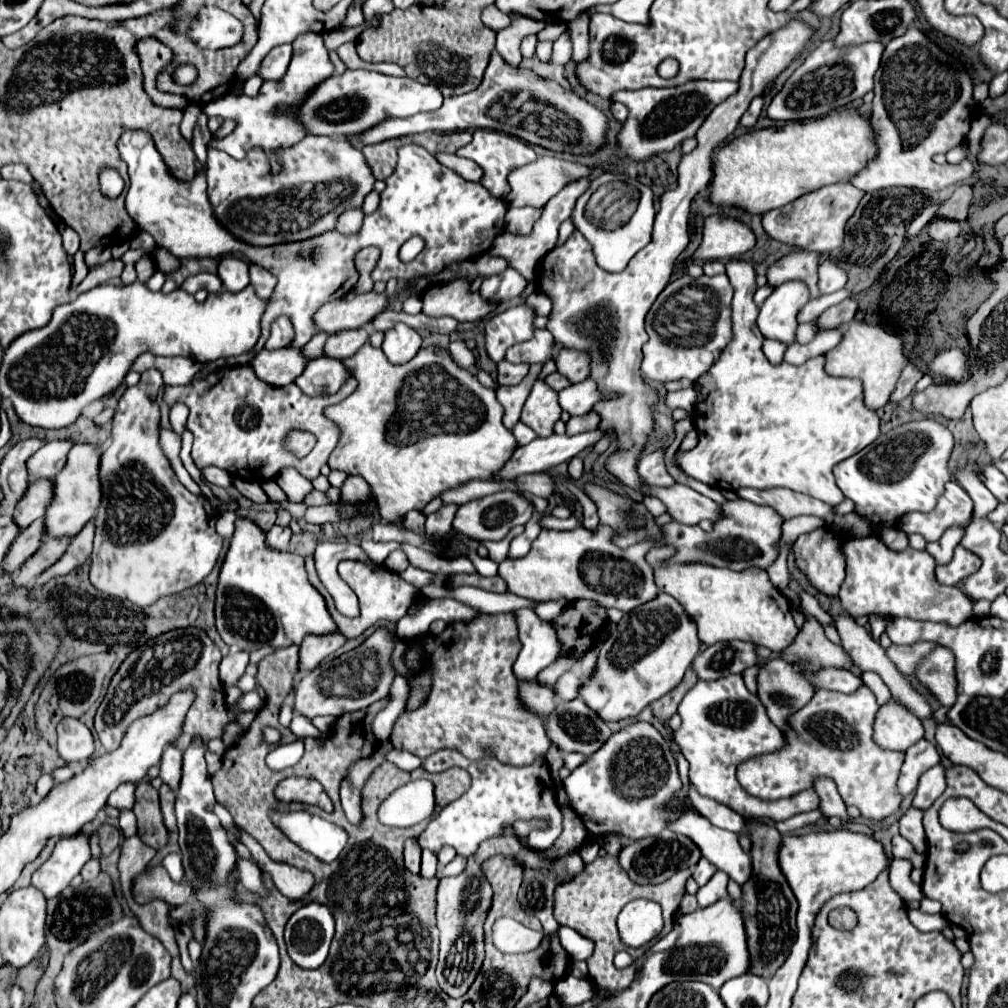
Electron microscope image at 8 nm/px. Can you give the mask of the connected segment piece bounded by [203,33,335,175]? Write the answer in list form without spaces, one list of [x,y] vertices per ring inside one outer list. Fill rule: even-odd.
[[[303,33],[293,41],[293,59],[291,65],[285,73],[283,79],[279,81],[265,81],[259,89],[259,95],[255,99],[241,95],[235,97],[231,93],[207,103],[203,107],[205,115],[221,115],[221,117],[231,117],[237,121],[237,129],[223,137],[223,139],[213,139],[209,141],[209,149],[219,149],[229,153],[233,159],[243,159],[251,149],[263,149],[269,165],[271,165],[271,175],[281,173],[281,159],[275,153],[277,149],[289,149],[297,145],[305,135],[307,129],[299,121],[299,107],[305,103],[305,99],[315,91],[319,83],[329,79],[335,73],[335,67],[327,55],[327,49],[323,45],[321,33]]]

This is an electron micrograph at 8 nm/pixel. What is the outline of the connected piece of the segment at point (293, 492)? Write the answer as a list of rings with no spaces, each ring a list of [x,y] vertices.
[[[287,467],[283,469],[277,477],[275,477],[277,485],[287,493],[289,501],[303,501],[311,491],[313,491],[313,485],[307,477],[303,477],[297,469],[293,467]]]

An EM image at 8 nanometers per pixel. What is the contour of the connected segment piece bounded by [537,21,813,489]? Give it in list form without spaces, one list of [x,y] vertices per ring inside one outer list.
[[[791,21],[785,29],[771,33],[761,41],[761,45],[755,45],[747,53],[747,65],[739,81],[741,83],[739,93],[729,97],[729,101],[717,105],[717,109],[713,109],[713,113],[705,119],[705,123],[697,131],[697,147],[681,157],[677,169],[679,171],[677,189],[665,191],[661,195],[661,207],[659,213],[655,215],[655,229],[651,243],[645,249],[641,249],[641,253],[637,253],[637,257],[633,257],[633,261],[629,261],[629,265],[621,273],[597,273],[593,249],[589,241],[585,241],[585,237],[581,237],[581,233],[577,231],[573,231],[573,235],[567,239],[565,245],[549,251],[537,267],[537,285],[539,289],[543,285],[543,293],[553,299],[553,313],[549,317],[547,329],[553,333],[555,343],[563,347],[589,351],[591,379],[597,381],[603,393],[615,391],[621,395],[619,399],[597,403],[595,411],[601,413],[603,417],[599,429],[605,431],[615,429],[621,447],[615,455],[607,459],[605,465],[609,473],[613,473],[621,483],[629,487],[641,489],[641,479],[637,473],[637,457],[653,431],[651,405],[655,403],[655,393],[643,383],[639,371],[643,361],[641,347],[647,341],[645,315],[649,313],[657,295],[669,283],[675,259],[689,245],[687,219],[691,199],[709,185],[713,177],[713,153],[735,131],[741,115],[749,107],[749,101],[763,93],[765,85],[771,79],[775,79],[797,57],[797,53],[807,45],[811,37],[813,31],[805,23]]]

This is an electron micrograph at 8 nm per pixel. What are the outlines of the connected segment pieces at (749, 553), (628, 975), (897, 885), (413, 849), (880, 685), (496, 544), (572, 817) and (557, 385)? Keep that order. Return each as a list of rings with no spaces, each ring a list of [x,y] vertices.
[[[745,499],[725,501],[723,507],[725,517],[713,525],[711,533],[705,533],[699,525],[681,525],[677,521],[663,525],[665,541],[677,547],[675,561],[701,561],[715,567],[729,567],[733,571],[745,571],[751,567],[767,571],[769,565],[777,559],[777,545],[781,541],[781,525],[783,519],[777,515],[773,507],[755,505]]]
[[[605,855],[605,857],[597,857],[595,861],[587,863],[579,875],[575,875],[571,881],[561,883],[555,889],[555,909],[553,909],[555,919],[561,925],[575,929],[579,935],[583,935],[595,943],[593,955],[589,957],[589,977],[599,989],[609,989],[609,991],[605,991],[605,995],[611,995],[611,991],[627,989],[637,973],[633,964],[629,965],[627,969],[617,969],[613,965],[615,953],[627,951],[633,959],[639,959],[647,949],[647,947],[629,949],[627,945],[621,943],[619,933],[617,933],[617,923],[615,923],[621,907],[633,899],[653,899],[655,903],[659,903],[663,907],[663,919],[665,919],[663,933],[669,933],[669,929],[673,929],[673,919],[679,909],[681,897],[685,893],[685,881],[689,875],[691,875],[689,871],[677,871],[671,879],[663,881],[661,885],[637,885],[629,879],[625,869],[619,865],[617,857]]]
[[[893,859],[889,867],[889,877],[893,889],[903,897],[903,901],[921,901],[923,893],[921,887],[911,881],[913,865],[909,859]]]
[[[409,838],[404,844],[403,861],[411,873],[419,873],[421,864],[421,847],[415,838]]]
[[[865,671],[865,673],[861,673],[861,679],[863,679],[863,683],[875,693],[875,697],[877,697],[877,701],[879,701],[881,705],[883,705],[885,701],[889,701],[891,693],[889,693],[887,685],[881,681],[881,677],[879,677],[877,673],[873,673],[873,671]]]
[[[511,529],[501,541],[487,541],[483,543],[487,549],[489,549],[489,557],[495,561],[495,563],[501,563],[505,557],[507,557],[507,551],[509,551],[509,543],[513,537],[521,535],[523,529]]]
[[[560,805],[560,807],[563,813],[563,833],[555,841],[555,845],[547,851],[547,853],[553,853],[553,857],[555,853],[559,857],[559,855],[565,855],[567,851],[577,851],[587,838],[587,829],[583,821],[577,817],[577,813],[566,805]]]
[[[551,373],[551,375],[545,379],[545,383],[547,383],[547,385],[551,385],[555,391],[563,391],[565,387],[573,385],[571,381],[565,381],[565,377],[563,377],[561,373]]]

